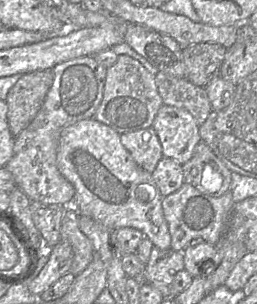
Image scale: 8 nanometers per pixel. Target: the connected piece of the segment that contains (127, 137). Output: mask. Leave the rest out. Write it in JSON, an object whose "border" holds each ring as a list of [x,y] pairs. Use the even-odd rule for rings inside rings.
{"border":[[[152,127],[122,133],[120,140],[137,165],[149,173],[163,157],[160,140]]]}

